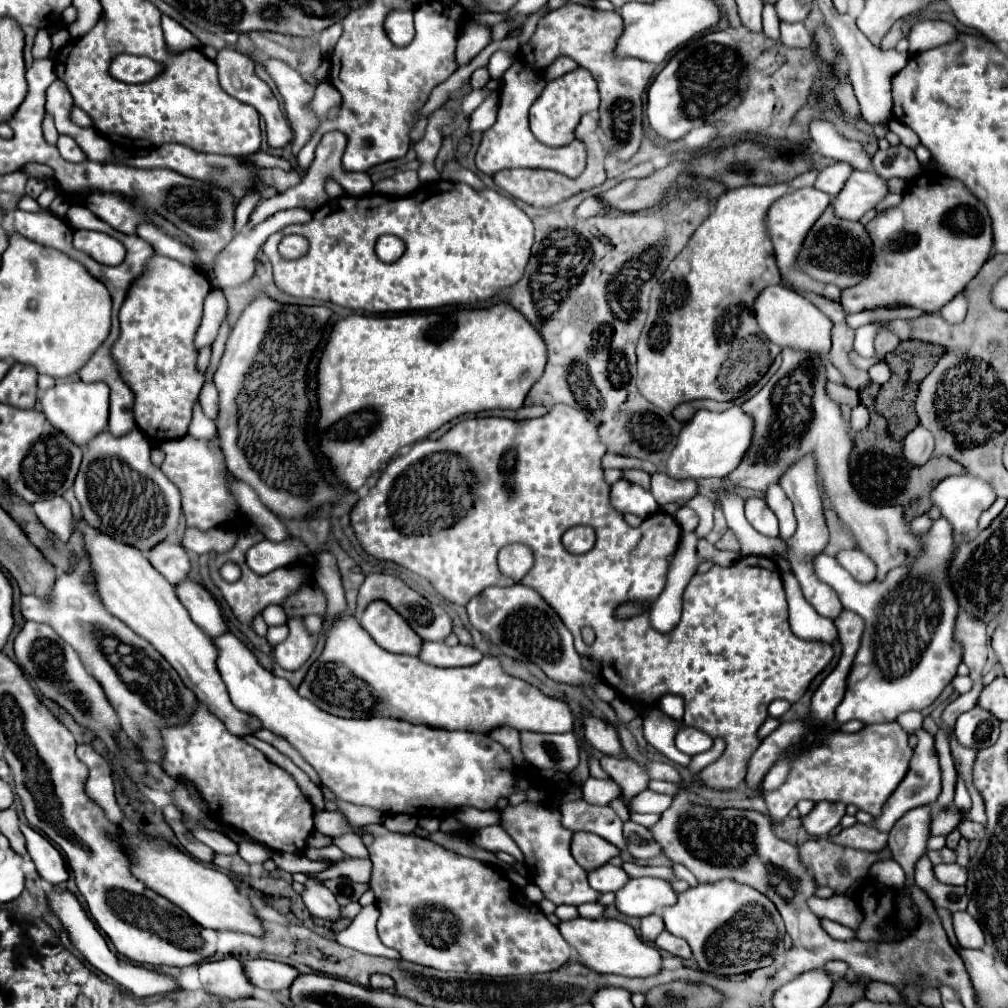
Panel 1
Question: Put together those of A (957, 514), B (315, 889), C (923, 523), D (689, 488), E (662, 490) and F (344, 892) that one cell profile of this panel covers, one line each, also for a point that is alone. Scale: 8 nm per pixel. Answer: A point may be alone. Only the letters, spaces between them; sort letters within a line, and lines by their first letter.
A
B
C
D E
F

